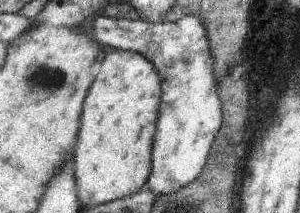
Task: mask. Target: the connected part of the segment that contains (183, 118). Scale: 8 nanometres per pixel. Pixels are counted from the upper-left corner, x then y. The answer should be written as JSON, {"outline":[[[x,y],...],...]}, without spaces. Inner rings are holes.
{"outline":[[[100,16],[85,23],[84,31],[88,31],[90,37],[94,31],[94,39],[100,43],[100,46],[110,45],[116,50],[128,50],[143,55],[161,77],[160,107],[151,149],[152,169],[144,187],[156,197],[176,193],[192,183],[203,172],[214,138],[222,125],[222,104],[216,77],[213,74],[215,63],[204,24],[198,16],[184,16],[177,22],[164,21],[157,24],[140,19]]]}

